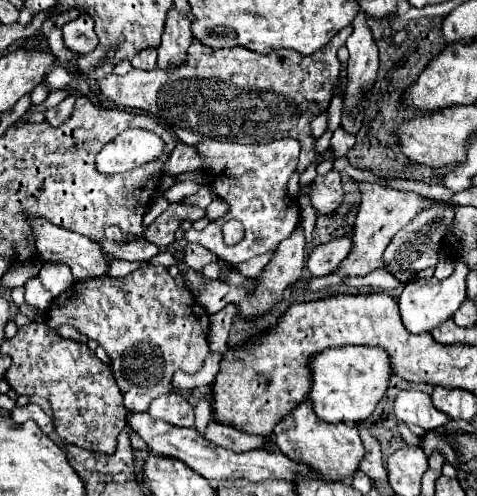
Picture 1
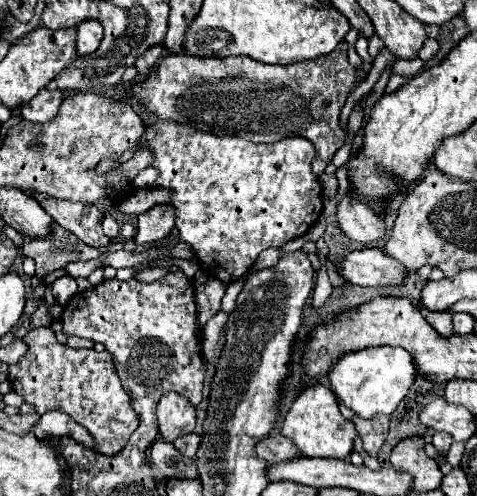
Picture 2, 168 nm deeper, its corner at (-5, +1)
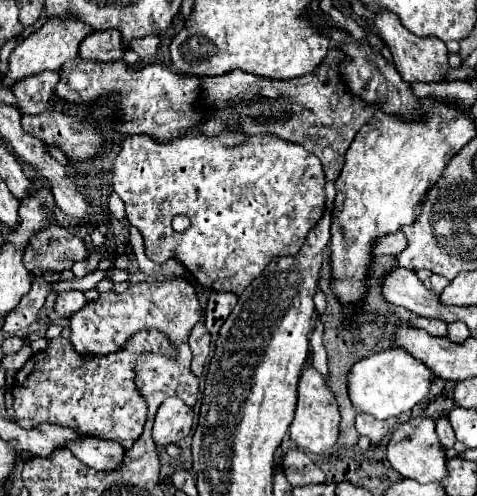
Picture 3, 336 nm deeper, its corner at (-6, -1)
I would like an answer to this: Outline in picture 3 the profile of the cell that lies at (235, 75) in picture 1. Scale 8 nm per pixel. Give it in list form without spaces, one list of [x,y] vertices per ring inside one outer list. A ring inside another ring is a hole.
[[[329,48],[315,72],[307,74],[307,84],[303,84],[303,76],[299,80],[267,80],[243,70],[233,70],[215,78],[201,78],[201,106],[205,108],[207,116],[203,132],[217,136],[217,132],[221,132],[225,126],[231,126],[241,128],[251,136],[273,134],[281,140],[301,144],[307,148],[307,152],[321,158],[327,180],[335,180],[341,174],[341,162],[355,134],[375,114],[373,108],[367,108],[367,104],[361,104],[359,98],[345,90],[343,78],[339,76],[341,62],[343,52],[339,48]]]

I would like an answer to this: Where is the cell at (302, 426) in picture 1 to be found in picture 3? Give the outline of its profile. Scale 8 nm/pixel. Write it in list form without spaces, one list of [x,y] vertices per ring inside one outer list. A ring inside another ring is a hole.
[[[307,366],[301,372],[297,392],[299,392],[297,408],[295,408],[295,418],[289,426],[289,436],[299,448],[303,448],[307,452],[313,452],[313,454],[327,452],[339,438],[339,420],[341,418],[339,418],[337,400],[335,400],[333,392],[329,390],[325,378],[313,366]]]

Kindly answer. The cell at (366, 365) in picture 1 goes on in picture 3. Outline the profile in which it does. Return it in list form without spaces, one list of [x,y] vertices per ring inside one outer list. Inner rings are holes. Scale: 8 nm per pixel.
[[[395,346],[367,356],[353,366],[349,374],[349,398],[357,412],[373,414],[379,420],[387,420],[391,416],[397,418],[401,412],[411,410],[429,394],[431,380],[433,374],[421,360],[413,358],[407,350]]]

